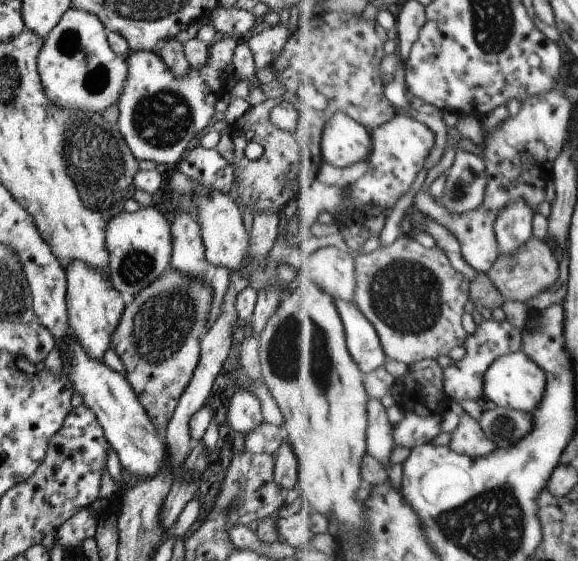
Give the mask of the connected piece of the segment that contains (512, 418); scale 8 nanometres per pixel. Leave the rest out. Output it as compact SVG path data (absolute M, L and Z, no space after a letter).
M492 403L484 405L480 422L500 449L521 443L536 428L533 412L517 411Z

